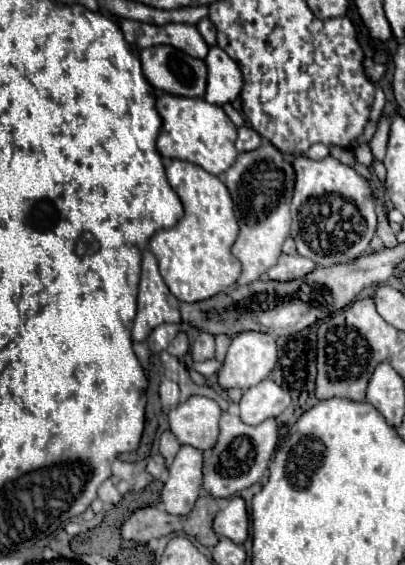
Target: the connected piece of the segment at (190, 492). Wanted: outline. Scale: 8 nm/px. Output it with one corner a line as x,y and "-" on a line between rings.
182,445
174,463
170,465
170,477
162,487
162,505
170,515
186,515
194,507
202,487
202,453
190,445

